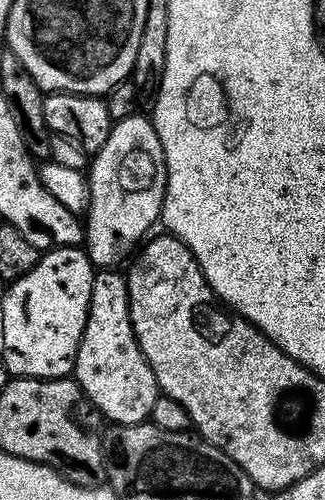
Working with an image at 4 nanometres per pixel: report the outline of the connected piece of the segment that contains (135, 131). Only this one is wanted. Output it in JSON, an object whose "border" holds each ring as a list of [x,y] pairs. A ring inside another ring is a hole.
{"border":[[[142,116],[113,122],[104,147],[88,161],[89,205],[84,212],[84,248],[96,267],[118,267],[122,260],[125,262],[162,216],[162,200],[166,197],[164,147],[153,120]]]}

